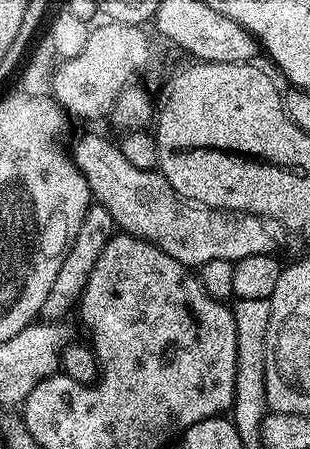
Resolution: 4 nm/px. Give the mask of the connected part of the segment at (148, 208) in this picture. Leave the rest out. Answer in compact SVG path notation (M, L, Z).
M100 135L82 136L70 150L70 158L92 187L93 200L110 209L113 224L121 232L137 235L139 239L154 244L184 267L199 269L205 263L215 260L236 263L242 257L276 255L279 247L290 238L285 227L267 215L255 215L249 211L224 211L221 207L207 207L205 203L184 199L159 170L138 169L138 165L126 161L126 153L122 153L120 146Z

